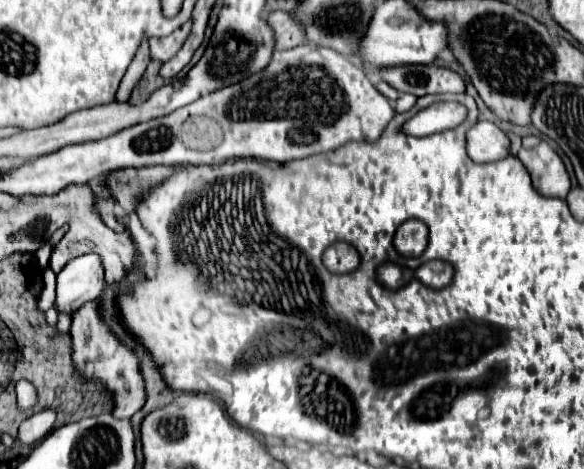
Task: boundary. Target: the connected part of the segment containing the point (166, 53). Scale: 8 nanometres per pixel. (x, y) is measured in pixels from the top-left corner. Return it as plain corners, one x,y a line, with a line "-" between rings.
187,21
183,27
179,27
177,31
173,31
171,35
167,37
155,37
149,41
149,47
151,47
151,57
155,57
157,61
169,61
171,57
175,57
175,53
183,47
189,31
191,31
191,23
193,21

